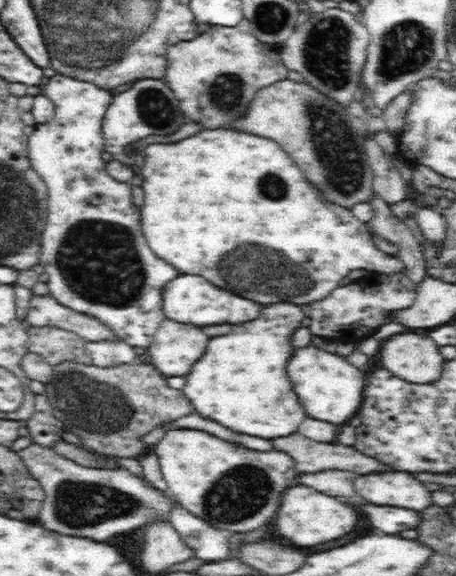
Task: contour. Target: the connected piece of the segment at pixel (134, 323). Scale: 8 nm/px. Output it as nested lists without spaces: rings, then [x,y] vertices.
[[[58,73],[44,83],[41,95],[54,104],[55,116],[48,123],[34,126],[35,132],[27,139],[25,154],[30,168],[46,189],[38,263],[49,275],[49,294],[64,307],[104,323],[115,337],[134,347],[148,347],[154,341],[156,329],[166,319],[161,302],[162,289],[176,279],[176,269],[150,251],[140,231],[138,209],[132,205],[132,184],[116,181],[104,170],[103,119],[112,103],[112,95],[92,83],[68,79]]]

